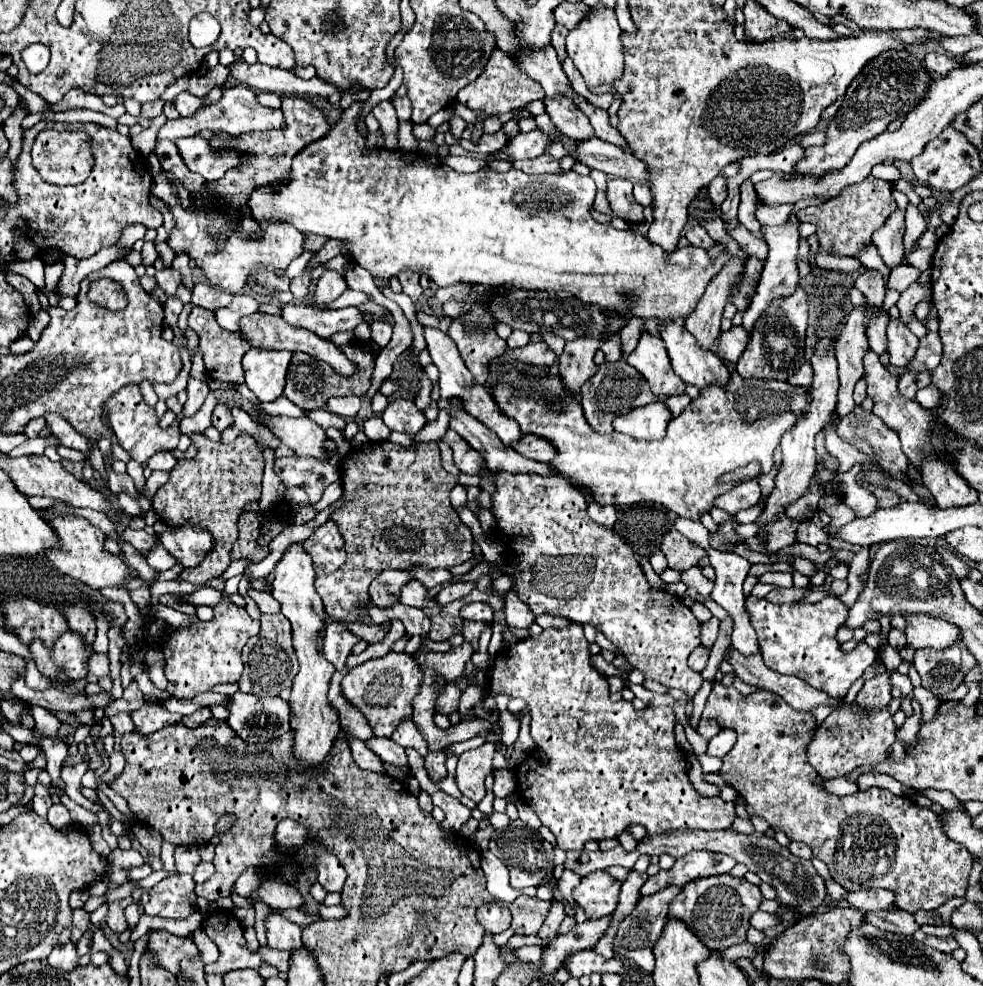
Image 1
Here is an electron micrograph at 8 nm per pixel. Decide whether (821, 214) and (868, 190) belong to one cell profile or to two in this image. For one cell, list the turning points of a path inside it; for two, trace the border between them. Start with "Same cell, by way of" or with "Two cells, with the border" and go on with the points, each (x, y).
Same cell, by way of (848, 194)

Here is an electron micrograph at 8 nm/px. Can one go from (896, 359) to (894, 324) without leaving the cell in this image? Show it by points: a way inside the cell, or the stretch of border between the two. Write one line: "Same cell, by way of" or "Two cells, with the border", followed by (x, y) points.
Same cell, by way of (897, 342)

